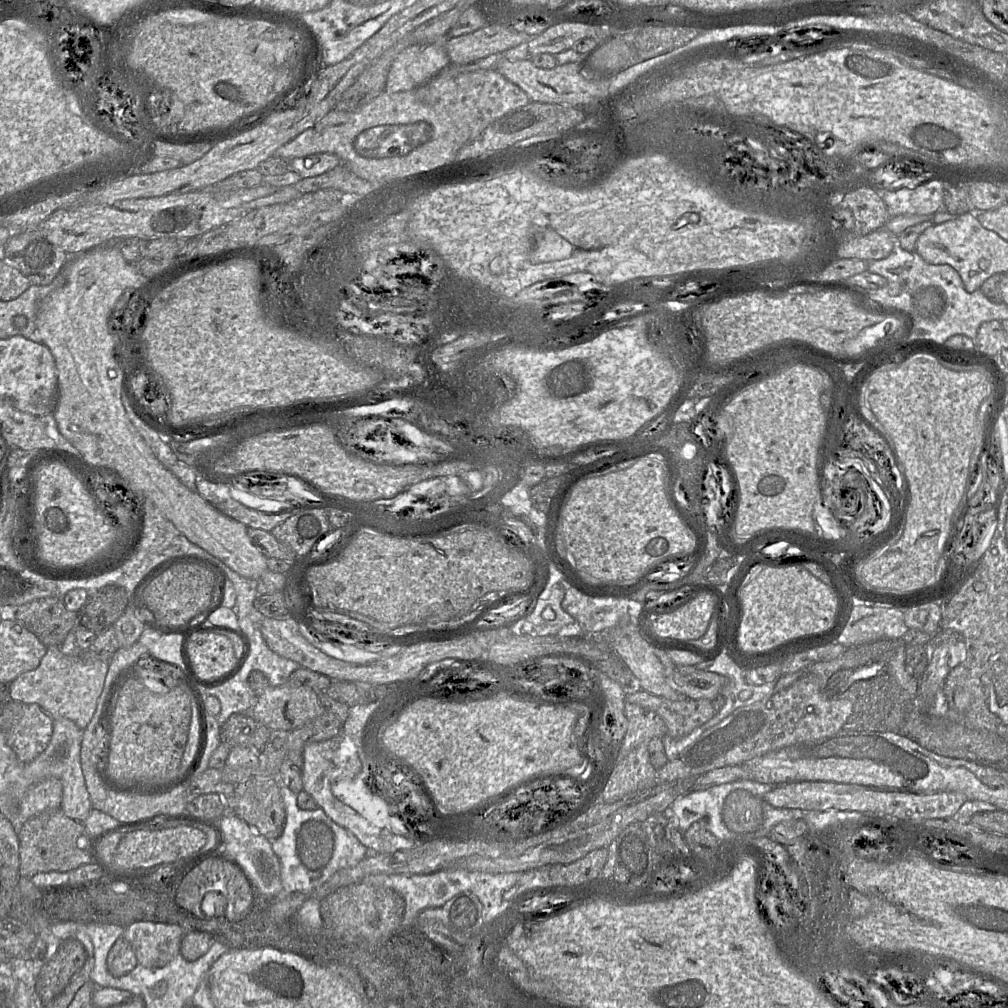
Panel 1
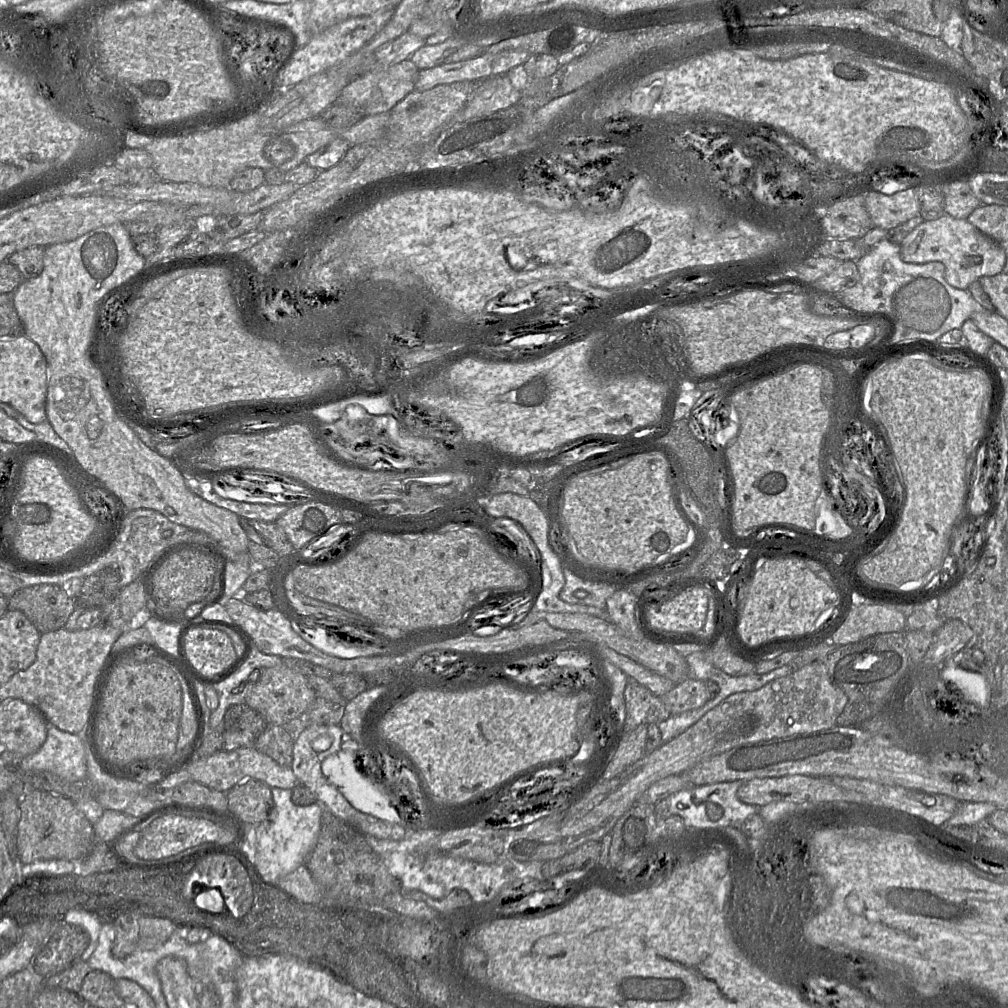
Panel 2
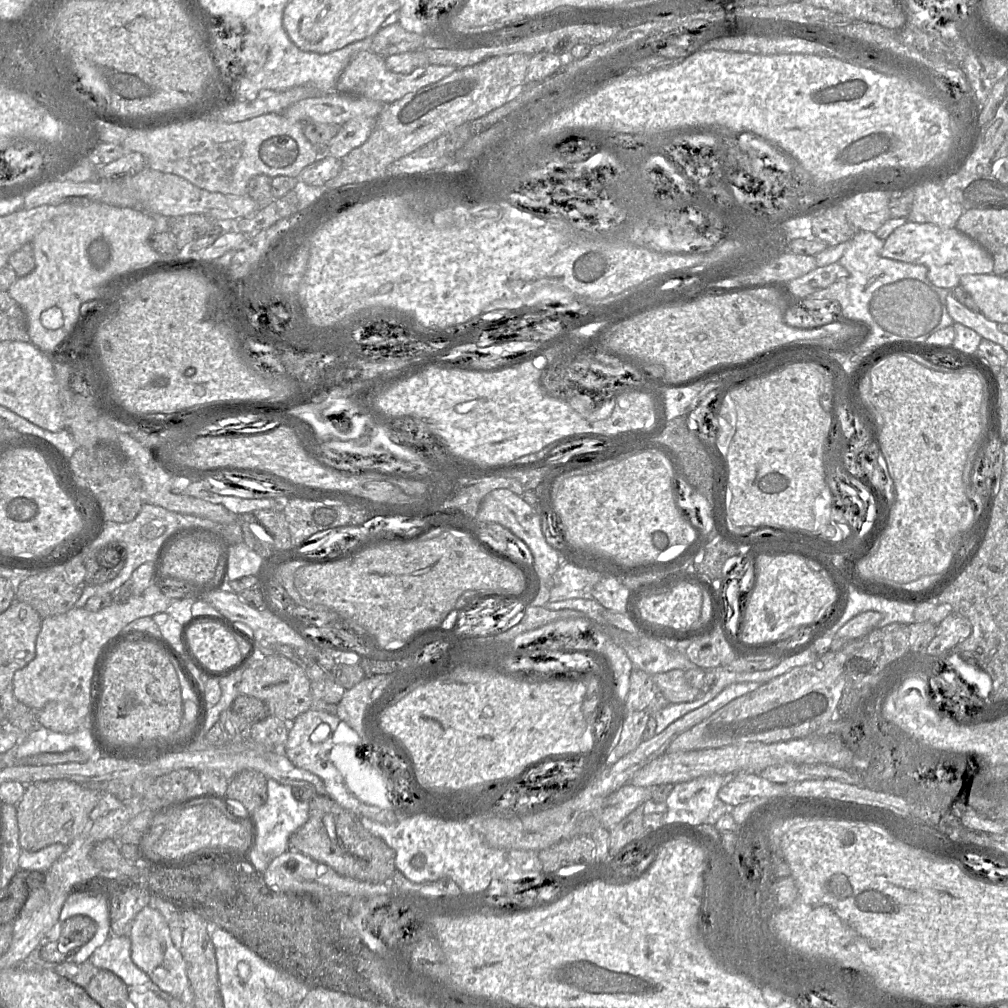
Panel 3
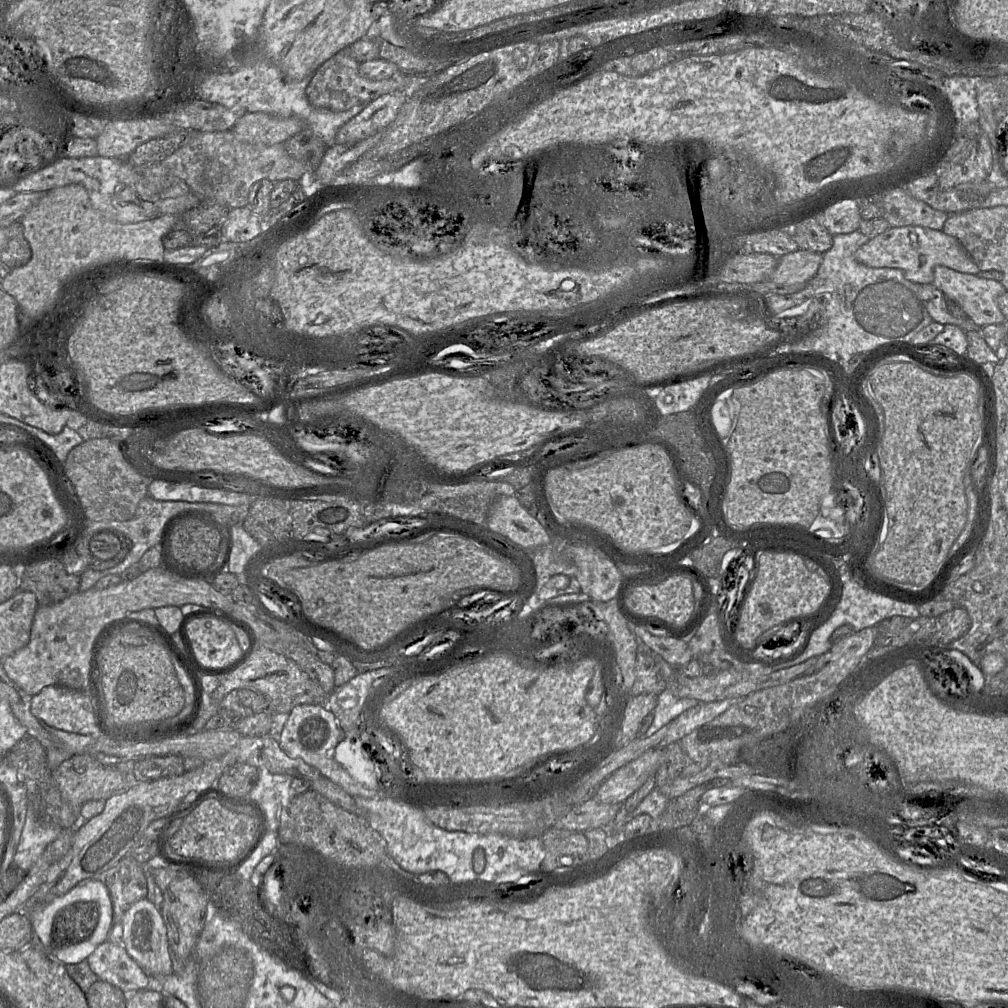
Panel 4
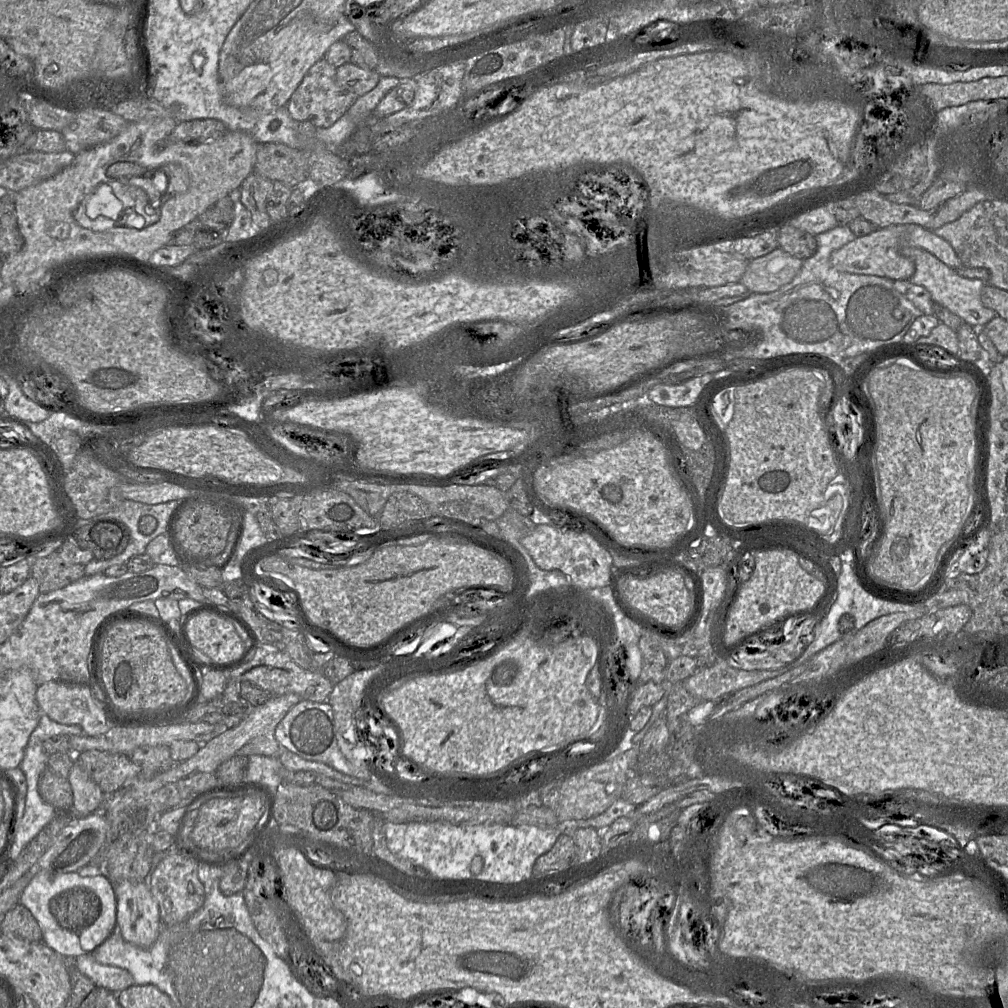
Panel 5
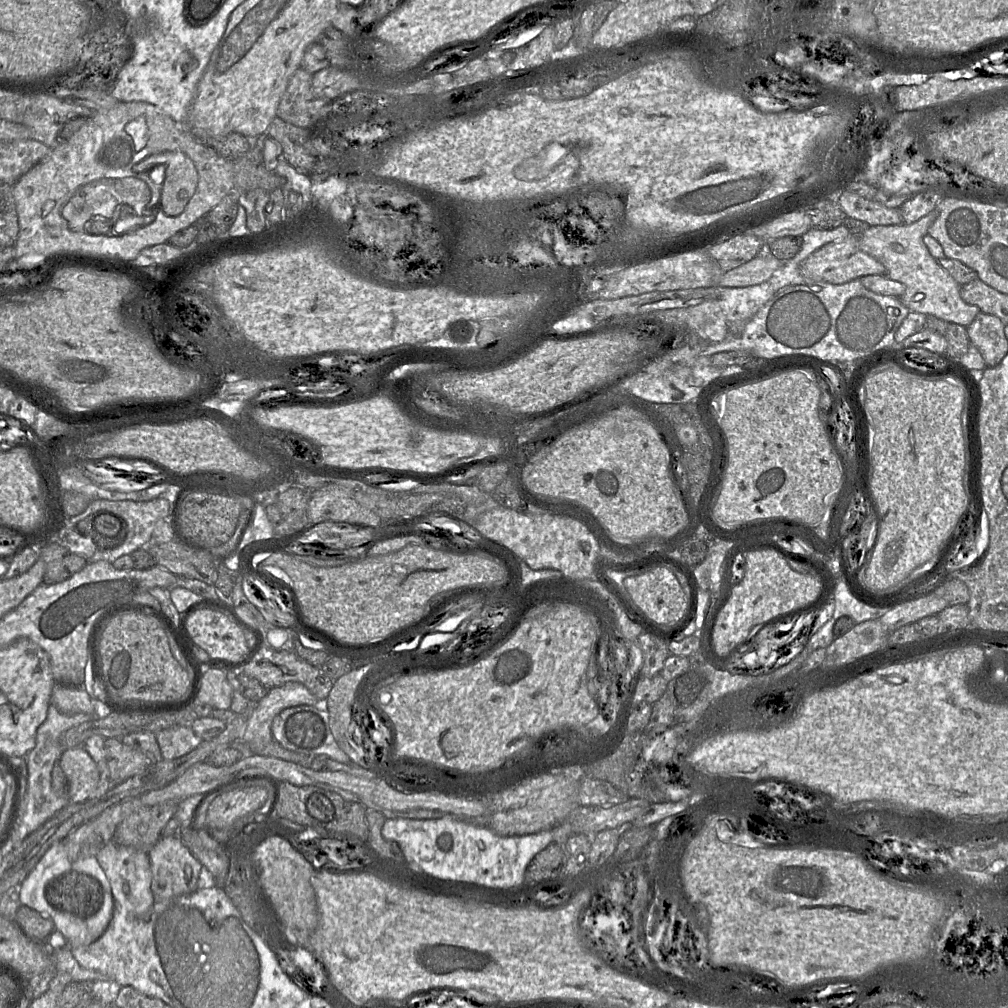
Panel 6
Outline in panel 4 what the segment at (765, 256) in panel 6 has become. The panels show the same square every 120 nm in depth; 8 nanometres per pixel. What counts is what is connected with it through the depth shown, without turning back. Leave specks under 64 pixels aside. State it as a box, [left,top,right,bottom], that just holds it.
[769,249,823,286]

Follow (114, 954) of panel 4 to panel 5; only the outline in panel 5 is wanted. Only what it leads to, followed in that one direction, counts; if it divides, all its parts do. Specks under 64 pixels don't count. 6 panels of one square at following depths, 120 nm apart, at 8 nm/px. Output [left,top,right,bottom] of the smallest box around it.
[77,953,135,993]

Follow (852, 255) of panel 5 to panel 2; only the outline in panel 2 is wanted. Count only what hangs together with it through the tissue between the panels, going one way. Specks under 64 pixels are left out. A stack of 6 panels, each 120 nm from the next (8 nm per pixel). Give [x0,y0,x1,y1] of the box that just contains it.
[900,214,1006,290]

